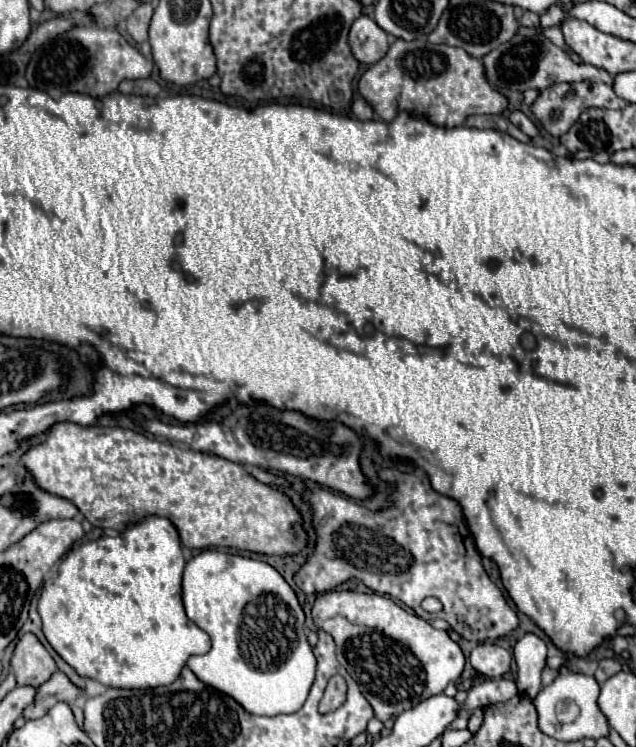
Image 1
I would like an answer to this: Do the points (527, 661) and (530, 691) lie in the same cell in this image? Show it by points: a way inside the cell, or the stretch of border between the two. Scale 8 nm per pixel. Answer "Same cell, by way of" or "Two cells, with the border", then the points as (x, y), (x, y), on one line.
Same cell, by way of (532, 671), (532, 690)

